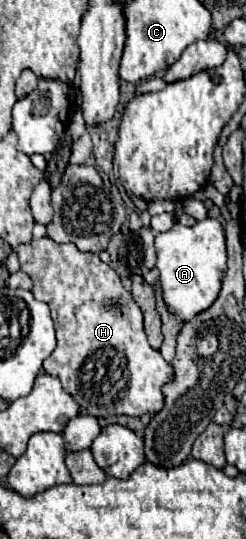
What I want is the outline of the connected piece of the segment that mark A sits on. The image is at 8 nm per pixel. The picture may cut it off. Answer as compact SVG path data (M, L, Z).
M206 218L194 226L182 226L176 222L168 232L156 234L156 254L162 298L170 314L182 322L190 322L196 314L208 310L218 298L220 284L226 274L224 226L214 218Z

